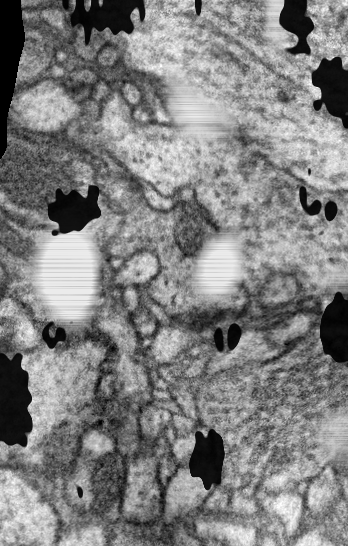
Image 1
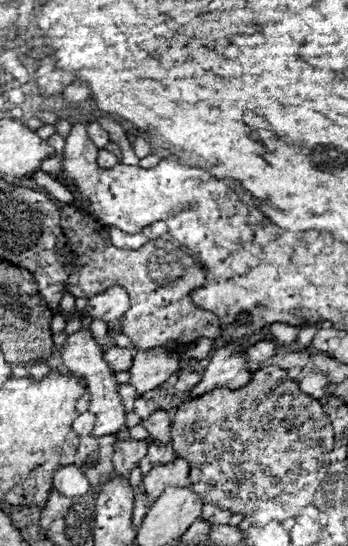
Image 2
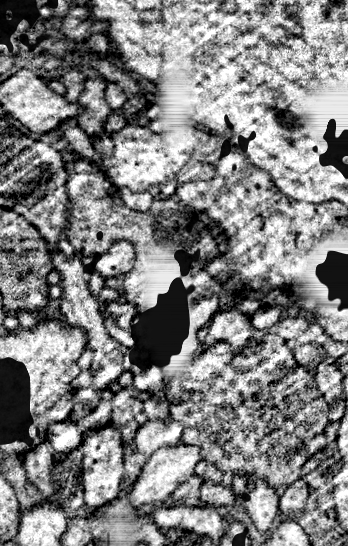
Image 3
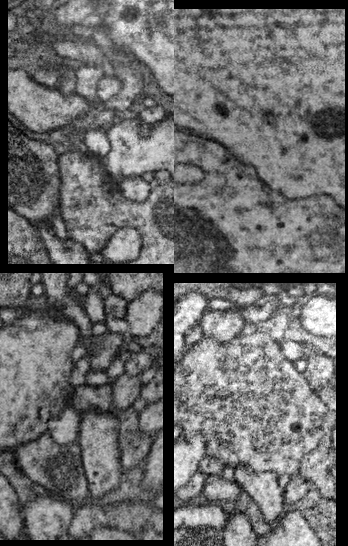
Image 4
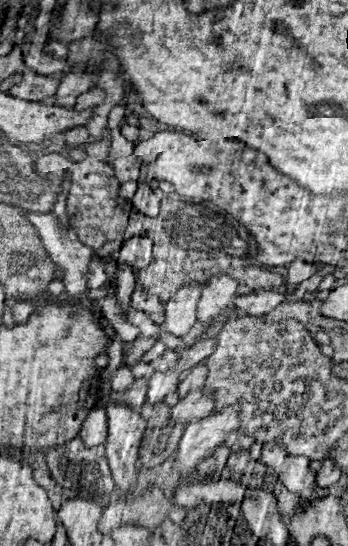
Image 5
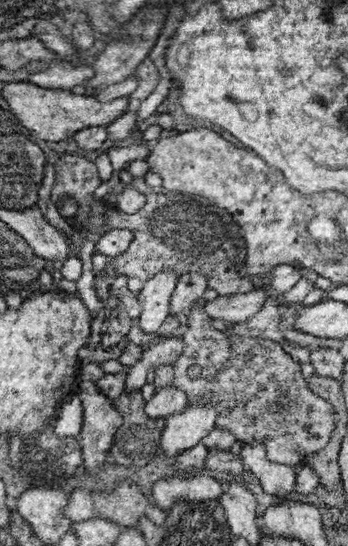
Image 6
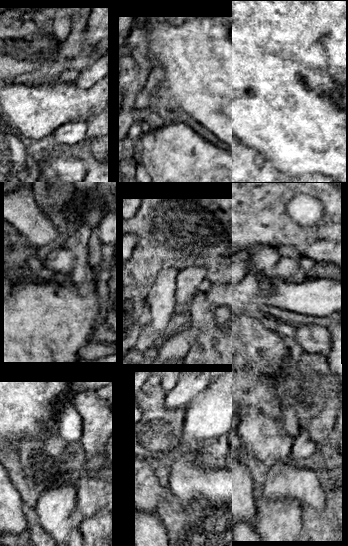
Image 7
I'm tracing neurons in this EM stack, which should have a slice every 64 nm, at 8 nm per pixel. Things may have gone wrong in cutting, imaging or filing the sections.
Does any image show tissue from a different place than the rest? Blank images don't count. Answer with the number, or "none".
none

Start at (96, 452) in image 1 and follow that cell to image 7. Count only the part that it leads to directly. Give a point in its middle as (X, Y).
(72, 424)

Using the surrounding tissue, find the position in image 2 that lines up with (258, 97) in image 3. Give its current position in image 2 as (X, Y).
(244, 128)

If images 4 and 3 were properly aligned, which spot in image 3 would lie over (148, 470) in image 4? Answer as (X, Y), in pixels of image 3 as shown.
(147, 477)

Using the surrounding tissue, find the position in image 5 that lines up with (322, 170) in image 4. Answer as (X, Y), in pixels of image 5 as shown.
(340, 162)

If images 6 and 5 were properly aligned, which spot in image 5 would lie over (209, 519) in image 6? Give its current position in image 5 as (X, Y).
(228, 514)

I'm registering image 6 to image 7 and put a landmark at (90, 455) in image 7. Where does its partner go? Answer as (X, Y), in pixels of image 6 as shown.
(89, 452)

